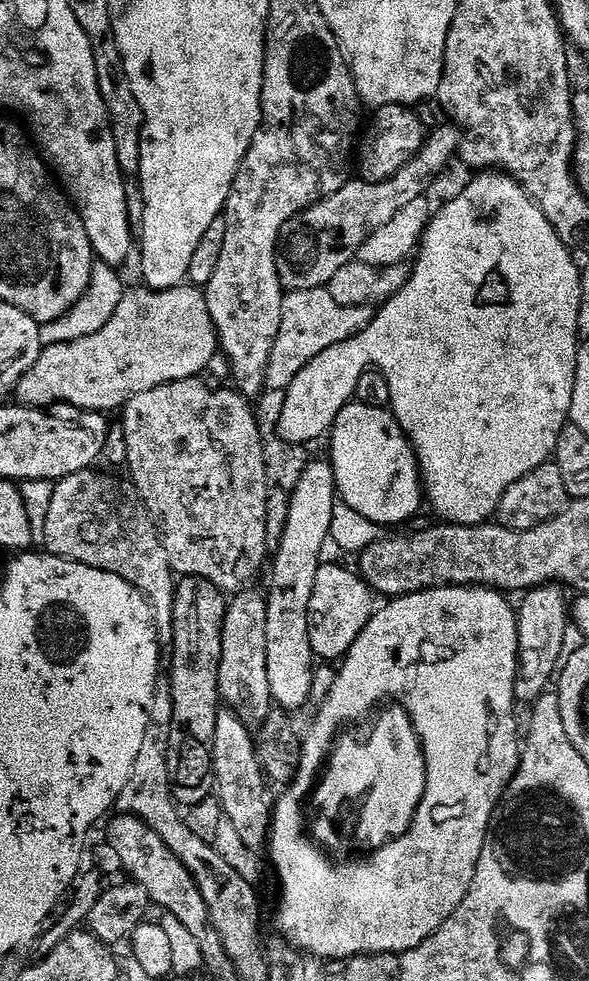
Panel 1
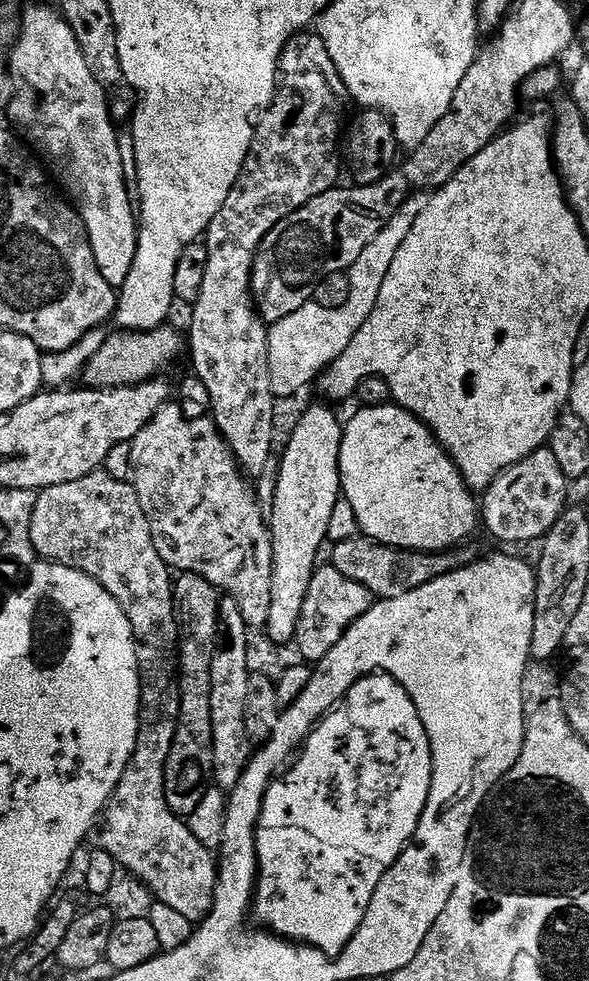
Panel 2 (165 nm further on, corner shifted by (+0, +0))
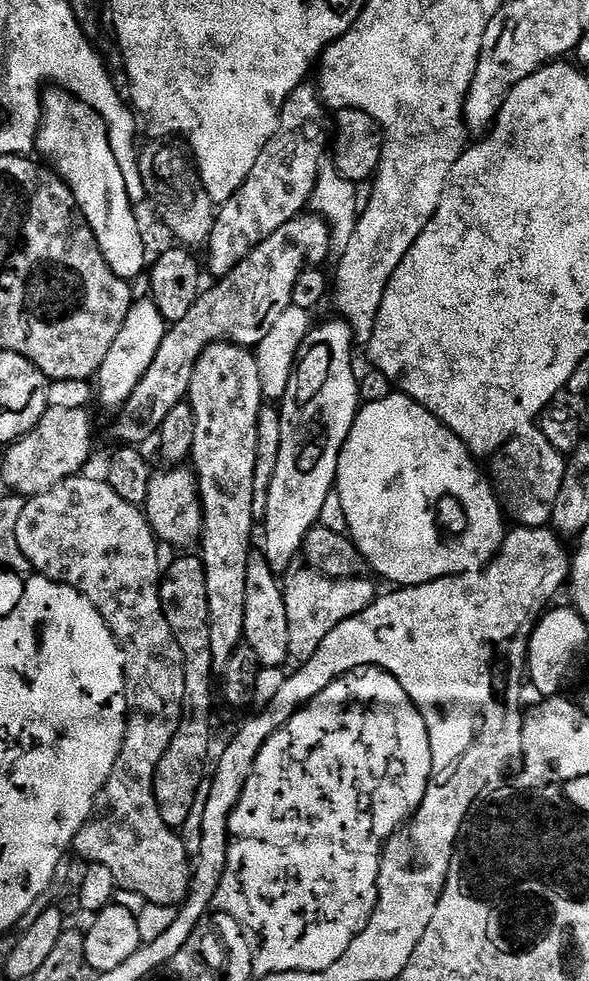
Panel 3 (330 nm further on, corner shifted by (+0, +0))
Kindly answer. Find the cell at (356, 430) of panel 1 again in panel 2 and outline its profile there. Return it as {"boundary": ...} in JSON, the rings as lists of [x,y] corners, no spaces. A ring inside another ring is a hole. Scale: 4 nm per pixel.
{"boundary":[[[395,402],[374,406],[373,408],[361,407],[356,411],[360,412],[353,414],[352,421],[349,424],[347,421],[343,425],[344,437],[340,447],[340,491],[343,499],[348,500],[350,506],[354,506],[354,514],[358,518],[360,532],[367,539],[375,540],[378,544],[385,544],[391,548],[408,548],[411,552],[442,552],[459,548],[465,542],[468,542],[468,539],[476,532],[476,524],[478,528],[482,520],[481,513],[478,511],[478,500],[472,489],[466,486],[464,479],[456,468],[456,463],[452,461],[444,448],[436,441],[435,434],[418,417],[410,414]]]}

